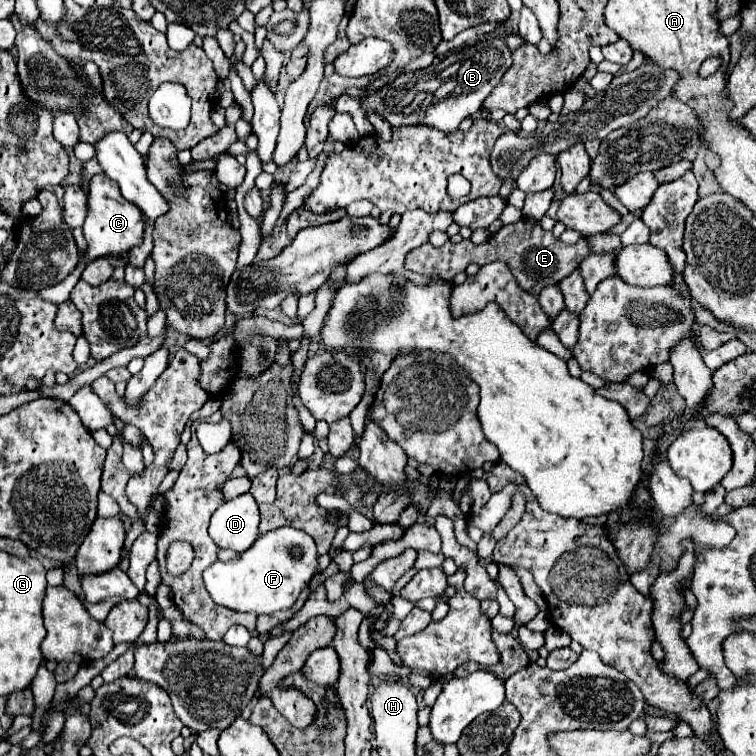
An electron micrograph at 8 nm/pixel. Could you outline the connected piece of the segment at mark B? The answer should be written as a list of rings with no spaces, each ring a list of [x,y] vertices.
[[[501,38],[483,40],[461,52],[445,54],[437,66],[431,64],[429,68],[401,74],[379,90],[363,92],[363,96],[359,96],[359,104],[365,116],[375,112],[383,116],[393,128],[425,124],[451,134],[455,128],[459,128],[463,118],[473,116],[481,108],[483,100],[491,94],[509,66],[511,52],[505,42]]]

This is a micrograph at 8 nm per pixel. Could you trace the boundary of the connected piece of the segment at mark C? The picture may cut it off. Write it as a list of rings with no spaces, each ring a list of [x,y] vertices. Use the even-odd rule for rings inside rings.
[[[95,174],[91,178],[91,192],[89,192],[89,212],[83,224],[83,236],[87,242],[85,254],[89,258],[101,258],[101,256],[119,256],[129,252],[133,246],[139,246],[143,242],[145,232],[145,218],[139,206],[133,202],[127,202],[123,194],[119,194],[119,184],[111,182],[105,174]]]

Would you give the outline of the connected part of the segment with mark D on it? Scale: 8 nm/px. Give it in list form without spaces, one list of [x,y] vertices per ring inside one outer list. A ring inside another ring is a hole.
[[[251,494],[227,500],[211,518],[209,536],[219,548],[245,552],[259,538],[259,504]]]

